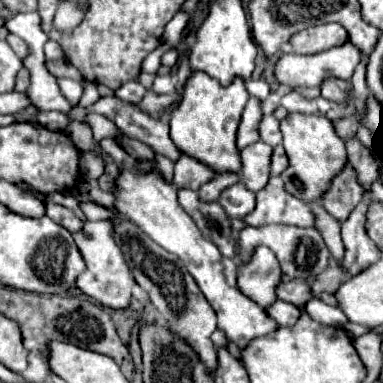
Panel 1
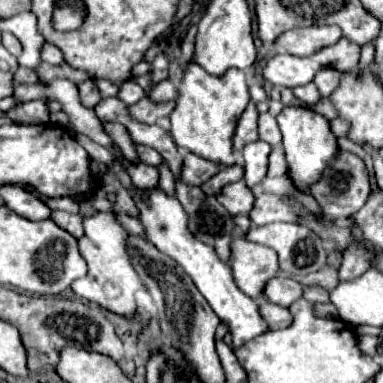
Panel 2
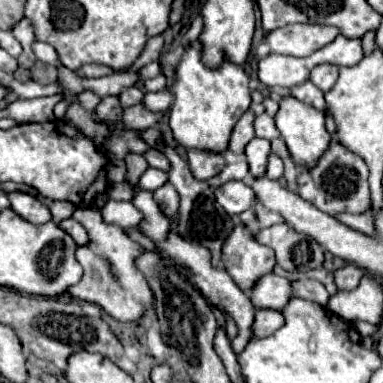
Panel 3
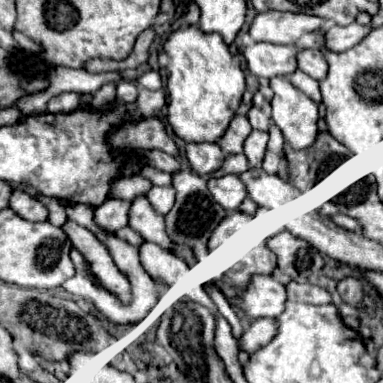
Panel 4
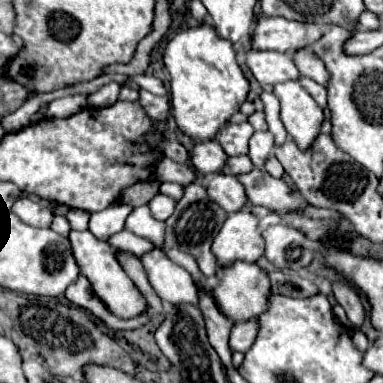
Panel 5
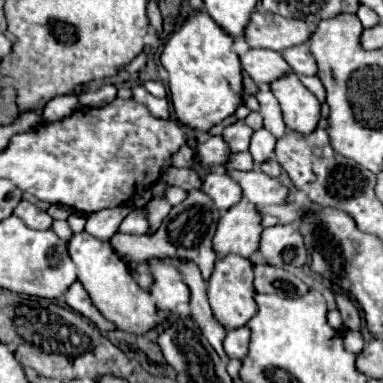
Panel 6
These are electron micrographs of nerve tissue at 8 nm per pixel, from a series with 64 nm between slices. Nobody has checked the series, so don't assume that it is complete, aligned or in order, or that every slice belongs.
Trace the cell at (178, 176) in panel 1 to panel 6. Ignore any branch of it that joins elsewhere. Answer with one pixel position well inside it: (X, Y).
(214, 152)

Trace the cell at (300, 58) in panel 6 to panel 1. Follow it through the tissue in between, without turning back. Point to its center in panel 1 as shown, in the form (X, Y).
(339, 91)

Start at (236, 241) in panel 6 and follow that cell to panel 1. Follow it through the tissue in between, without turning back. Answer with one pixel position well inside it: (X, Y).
(259, 279)

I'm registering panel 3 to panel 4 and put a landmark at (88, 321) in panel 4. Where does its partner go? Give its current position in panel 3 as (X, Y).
(92, 326)

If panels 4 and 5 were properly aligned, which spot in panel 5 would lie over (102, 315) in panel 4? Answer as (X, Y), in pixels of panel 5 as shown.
(105, 319)

